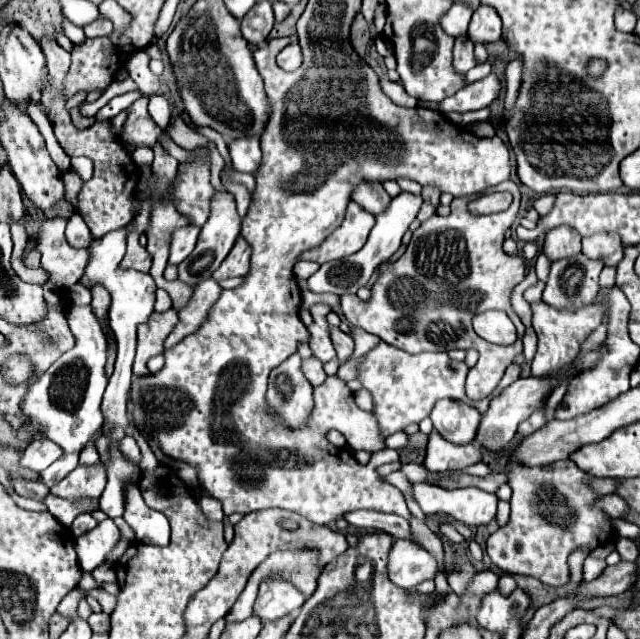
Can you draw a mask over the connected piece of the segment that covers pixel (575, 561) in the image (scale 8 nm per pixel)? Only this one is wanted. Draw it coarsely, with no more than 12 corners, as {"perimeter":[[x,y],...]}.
{"perimeter":[[575,550],[569,556],[571,580],[581,582],[587,550]]}

